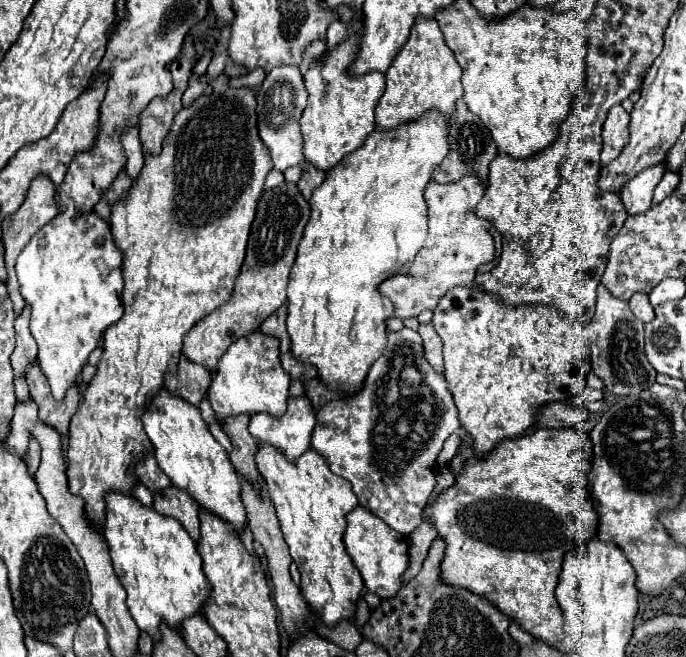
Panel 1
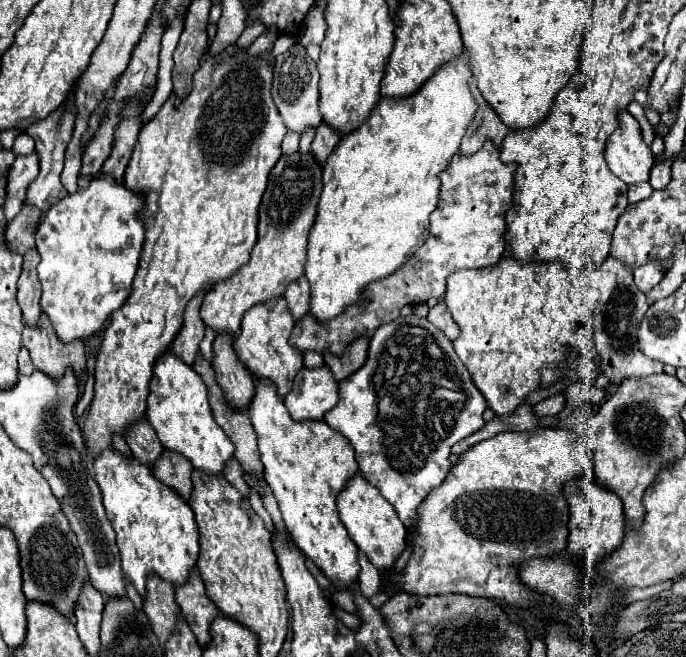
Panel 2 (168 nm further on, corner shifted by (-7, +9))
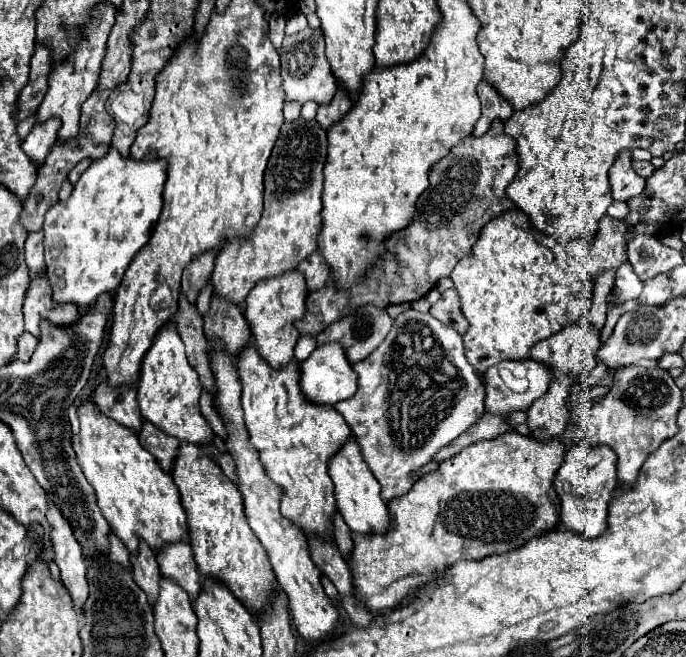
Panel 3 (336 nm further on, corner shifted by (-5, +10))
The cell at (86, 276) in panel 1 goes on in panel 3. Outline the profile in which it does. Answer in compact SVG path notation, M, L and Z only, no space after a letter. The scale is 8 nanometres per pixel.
M117 149L101 159L95 159L91 167L77 181L71 197L67 201L55 203L45 215L43 223L43 245L45 245L45 263L47 277L53 289L55 303L73 303L81 309L87 309L97 303L105 293L113 293L135 253L149 241L149 235L161 213L161 191L165 183L165 161L135 161L131 157L121 157Z

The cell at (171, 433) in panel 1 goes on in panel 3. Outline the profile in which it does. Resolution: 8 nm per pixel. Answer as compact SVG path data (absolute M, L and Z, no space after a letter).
M167 323L155 335L155 341L141 363L141 377L137 383L137 403L141 407L141 415L157 429L165 431L171 437L177 437L179 441L187 441L197 447L209 447L213 445L215 433L199 409L201 391L203 385L199 383L199 377L193 367L187 363L185 345L181 337L177 335L175 327Z

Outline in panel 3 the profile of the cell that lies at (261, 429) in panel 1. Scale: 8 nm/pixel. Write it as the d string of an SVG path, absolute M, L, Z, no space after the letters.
M329 343L323 347L317 347L309 359L301 361L301 377L299 377L301 393L307 401L315 405L335 405L337 401L349 399L357 391L357 375L351 369L341 345Z

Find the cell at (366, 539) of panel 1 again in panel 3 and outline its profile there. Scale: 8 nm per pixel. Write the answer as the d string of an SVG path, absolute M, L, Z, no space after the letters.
M353 437L347 441L347 445L329 461L329 475L333 477L335 485L335 501L337 509L343 515L345 523L351 527L351 531L357 531L361 535L373 535L373 533L387 533L391 525L387 503L379 495L379 483L375 481L373 473L369 471L367 463L361 459L361 449L353 441Z

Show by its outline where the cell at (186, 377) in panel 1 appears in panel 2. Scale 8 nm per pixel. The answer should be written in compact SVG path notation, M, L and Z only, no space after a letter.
M205 290L197 292L185 306L185 312L183 312L183 328L179 330L177 338L171 342L171 350L183 358L189 366L195 362L197 354L199 354L199 342L203 338L203 330L205 330L205 324L199 316L199 308L201 308L201 302L203 302L203 296L205 296Z

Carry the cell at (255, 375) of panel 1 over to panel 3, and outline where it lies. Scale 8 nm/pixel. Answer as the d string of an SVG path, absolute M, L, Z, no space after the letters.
M289 271L279 277L259 281L245 301L245 319L253 335L253 345L257 347L257 353L275 369L281 369L293 361L293 349L301 337L293 321L301 319L305 313L305 293L307 287L303 275L297 271Z

